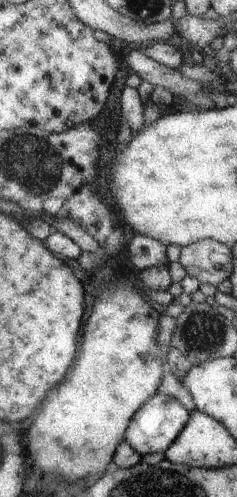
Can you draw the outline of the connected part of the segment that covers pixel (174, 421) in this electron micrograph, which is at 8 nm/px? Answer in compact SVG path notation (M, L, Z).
M155 394L136 410L128 428L125 432L125 441L132 446L138 454L145 456L154 452L164 452L176 436L182 432L184 424L188 422L191 411L186 410L176 398L166 396L165 394Z

